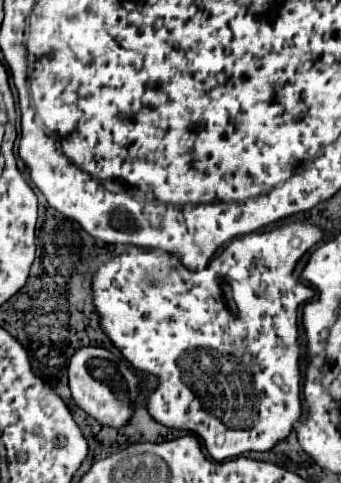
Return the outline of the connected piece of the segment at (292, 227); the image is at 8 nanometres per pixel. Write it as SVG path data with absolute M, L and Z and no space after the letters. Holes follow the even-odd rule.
M285 222L285 224L279 224L277 228L269 228L267 232L253 232L253 234L245 234L241 238L231 240L231 244L227 244L215 258L211 258L211 262L203 270L187 270L175 256L161 252L161 250L143 250L137 246L129 246L127 248L129 252L109 258L91 276L91 280L93 280L91 296L93 296L95 312L99 316L99 328L109 336L111 344L123 354L123 358L131 364L131 368L135 368L141 374L149 374L149 376L157 378L157 384L153 386L151 396L145 398L147 412L155 422L159 422L167 428L187 430L187 432L197 434L205 442L209 456L217 462L221 462L225 458L235 458L245 452L269 452L275 444L279 444L281 440L285 440L291 434L293 426L301 420L301 414L303 414L303 406L301 406L301 398L299 398L301 344L299 344L299 328L297 328L297 310L299 310L299 304L311 300L315 294L315 290L309 284L301 282L299 278L293 278L293 270L295 270L297 262L301 260L301 256L313 244L317 244L321 238L323 238L323 228L319 228L319 226L309 226L303 222ZM277 376L281 376L283 384L287 386L287 392L283 392L277 386Z

